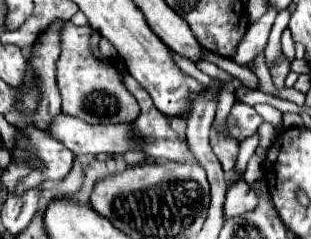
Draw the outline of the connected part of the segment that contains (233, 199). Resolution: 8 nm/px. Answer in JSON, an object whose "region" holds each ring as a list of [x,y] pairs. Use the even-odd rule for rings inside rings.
{"region":[[[237,176],[237,180],[229,186],[227,198],[225,198],[225,218],[237,216],[241,212],[247,212],[249,208],[255,208],[255,196],[245,182],[243,176]]]}

